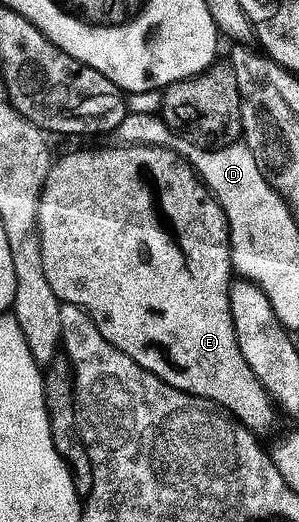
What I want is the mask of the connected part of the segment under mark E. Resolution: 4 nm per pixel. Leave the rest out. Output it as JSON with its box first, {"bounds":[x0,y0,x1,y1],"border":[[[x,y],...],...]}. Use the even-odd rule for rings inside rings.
{"bounds":[38,144,276,432],"border":[[[110,144],[103,145],[101,148],[92,148],[91,150],[78,150],[75,154],[66,154],[57,159],[55,161],[54,166],[50,169],[50,174],[46,178],[46,186],[42,190],[42,198],[40,200],[40,206],[38,208],[38,235],[40,236],[40,240],[42,241],[42,255],[44,256],[44,272],[48,276],[48,284],[52,284],[52,292],[56,292],[56,296],[60,299],[62,303],[67,306],[78,306],[84,311],[86,315],[88,315],[91,320],[94,321],[96,324],[96,328],[100,332],[100,336],[104,336],[104,340],[108,340],[108,344],[112,344],[112,348],[116,348],[120,352],[124,352],[124,356],[132,356],[132,360],[136,360],[136,364],[140,364],[140,368],[144,368],[148,372],[152,372],[152,376],[156,376],[160,380],[164,380],[164,384],[172,384],[172,388],[176,388],[180,392],[188,392],[192,396],[196,396],[197,398],[203,398],[204,400],[208,400],[209,402],[214,402],[217,406],[221,406],[223,410],[226,411],[227,414],[232,415],[233,418],[237,422],[242,423],[242,425],[247,426],[249,430],[253,430],[255,432],[261,432],[261,430],[270,430],[274,426],[274,414],[276,415],[276,403],[273,398],[270,397],[270,393],[264,389],[264,387],[260,384],[260,380],[256,380],[256,372],[252,372],[252,368],[248,368],[248,360],[244,360],[244,352],[240,352],[240,344],[236,340],[236,328],[234,327],[234,316],[232,314],[232,308],[230,307],[230,291],[232,289],[231,283],[226,283],[229,280],[231,274],[231,246],[230,246],[230,226],[226,221],[226,214],[221,209],[214,209],[209,210],[206,207],[206,202],[202,199],[202,192],[204,193],[203,187],[200,185],[199,179],[195,177],[192,173],[191,167],[189,165],[186,166],[184,163],[181,162],[180,159],[177,158],[176,155],[173,154],[174,150],[164,147],[164,146],[154,146],[154,145],[136,145],[136,152],[138,154],[146,154],[146,160],[152,160],[152,162],[158,162],[160,164],[160,170],[164,170],[164,172],[160,172],[160,176],[164,178],[162,180],[162,186],[164,186],[164,211],[162,208],[158,208],[158,204],[156,202],[146,202],[146,198],[142,198],[142,200],[138,200],[136,202],[136,196],[134,194],[118,194],[118,192],[114,192],[116,196],[126,196],[122,202],[116,202],[116,200],[108,200],[106,198],[106,192],[102,194],[100,192],[100,180],[98,180],[98,160],[102,160],[100,156],[108,156],[104,152],[110,152]],[[188,212],[192,212],[194,214],[194,222],[196,222],[196,229],[193,231],[195,235],[202,236],[203,238],[200,242],[200,246],[204,249],[206,255],[210,261],[206,260],[193,260],[192,258],[192,242],[190,239],[191,237],[184,236],[181,233],[178,233],[178,224],[176,224],[176,220],[174,220],[174,214],[188,214]]]}

